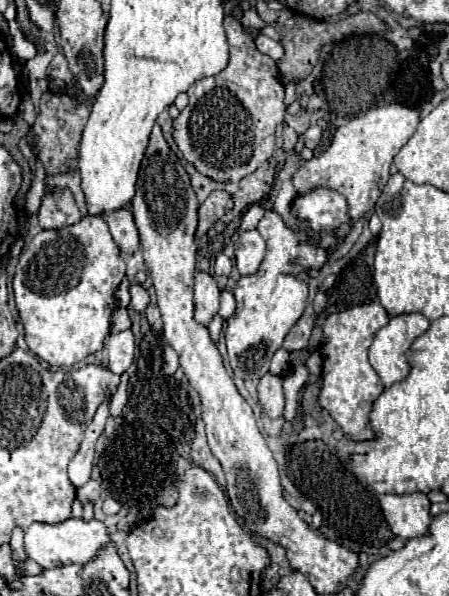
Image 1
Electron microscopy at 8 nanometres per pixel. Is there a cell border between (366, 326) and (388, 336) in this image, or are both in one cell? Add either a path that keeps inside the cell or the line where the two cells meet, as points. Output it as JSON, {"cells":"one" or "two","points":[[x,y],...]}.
{"cells":"two","points":[[386,388],[381,383],[379,375],[371,367],[368,352],[377,333],[389,323],[390,318]]}

